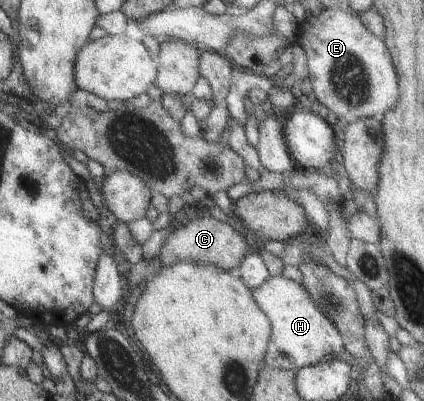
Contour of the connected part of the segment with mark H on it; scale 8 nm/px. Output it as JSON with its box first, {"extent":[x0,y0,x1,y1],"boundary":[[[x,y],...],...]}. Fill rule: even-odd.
{"extent":[252,274,345,372],"boundary":[[[282,274],[270,276],[262,285],[252,289],[254,301],[270,321],[269,343],[264,367],[297,372],[302,367],[316,365],[326,355],[341,357],[345,353],[344,342],[336,325],[326,319],[314,301],[310,301],[307,288]]]}

